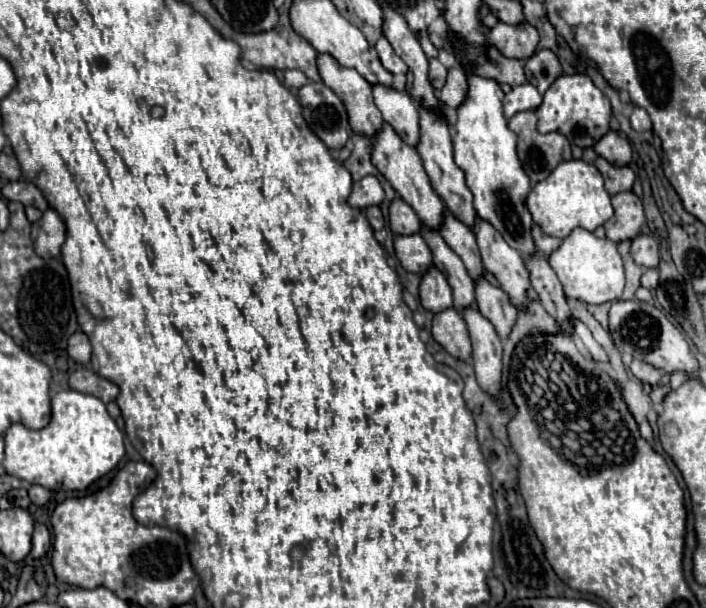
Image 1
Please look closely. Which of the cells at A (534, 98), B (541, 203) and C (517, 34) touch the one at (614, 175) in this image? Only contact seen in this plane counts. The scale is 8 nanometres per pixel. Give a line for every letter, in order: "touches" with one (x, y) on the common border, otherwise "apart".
A: apart
B: touches (603, 180)
C: apart

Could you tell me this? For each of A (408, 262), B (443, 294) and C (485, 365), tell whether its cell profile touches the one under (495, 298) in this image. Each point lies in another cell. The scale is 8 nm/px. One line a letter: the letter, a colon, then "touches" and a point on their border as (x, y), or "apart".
A: apart
B: apart
C: touches (489, 321)

